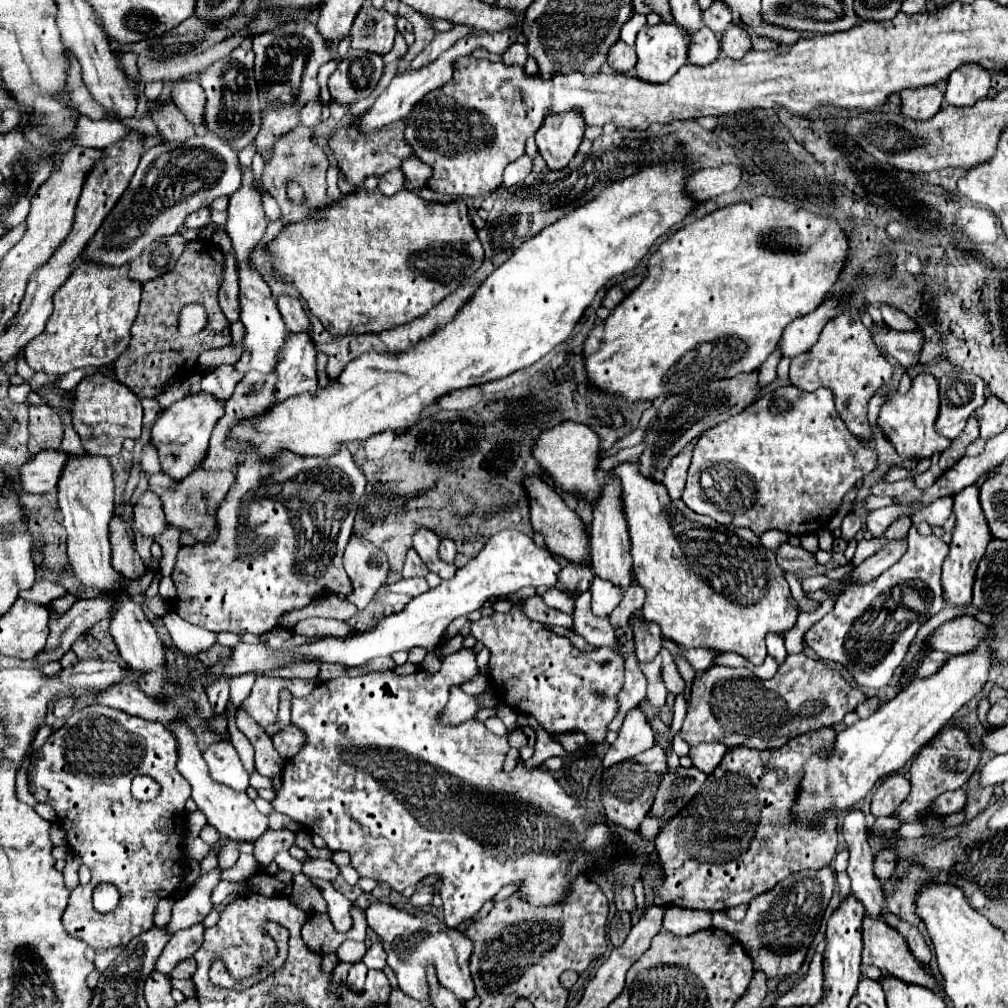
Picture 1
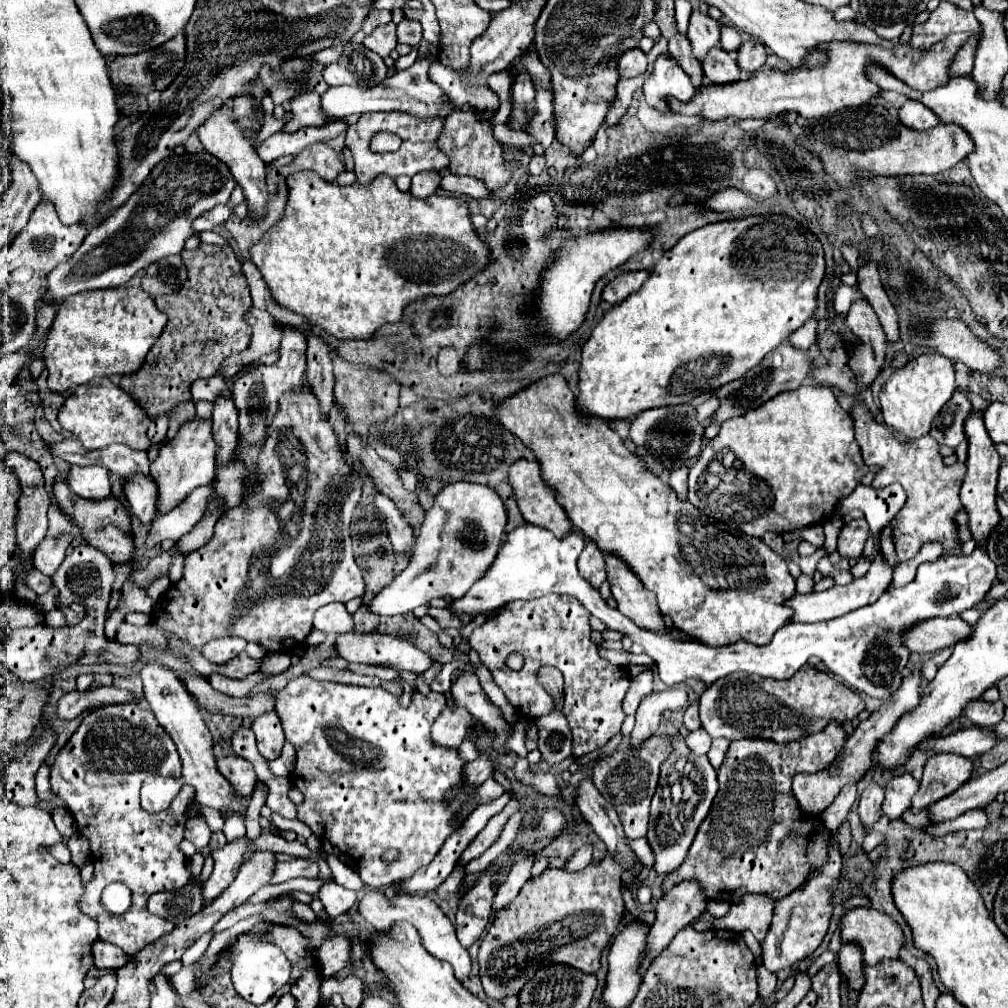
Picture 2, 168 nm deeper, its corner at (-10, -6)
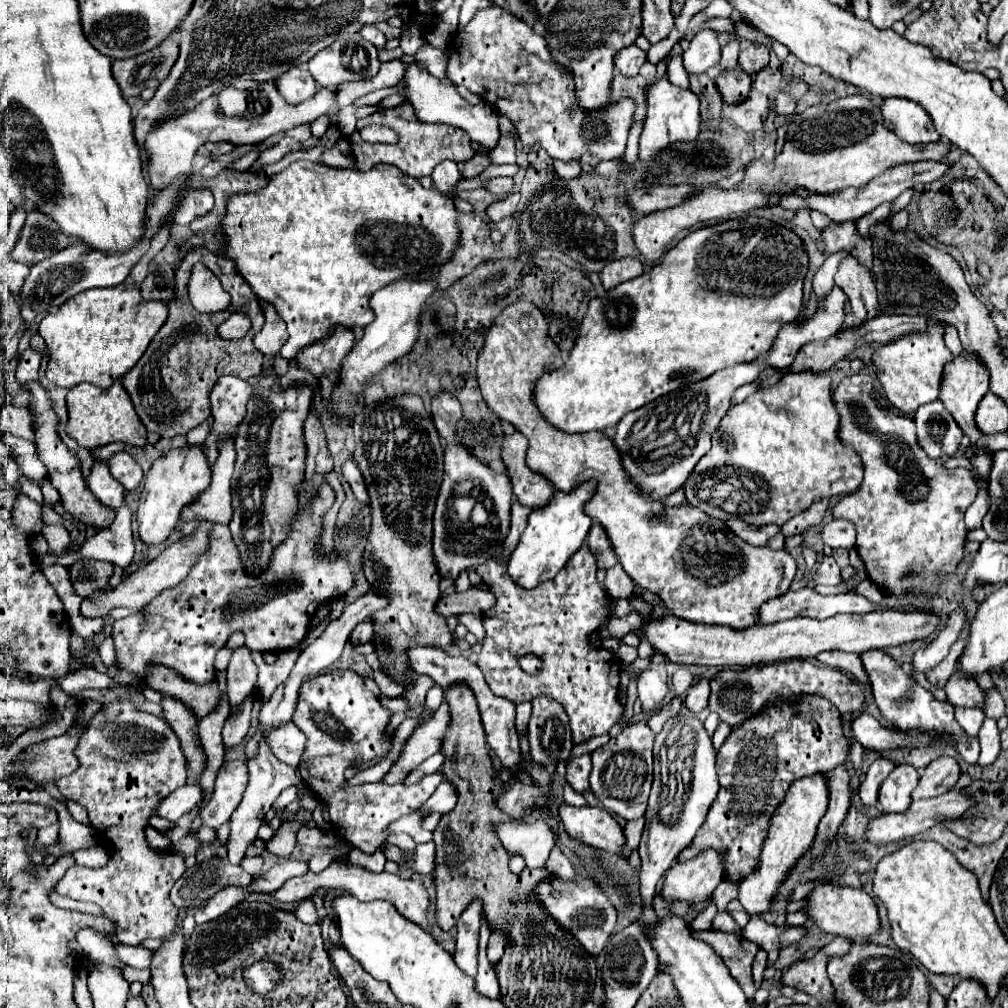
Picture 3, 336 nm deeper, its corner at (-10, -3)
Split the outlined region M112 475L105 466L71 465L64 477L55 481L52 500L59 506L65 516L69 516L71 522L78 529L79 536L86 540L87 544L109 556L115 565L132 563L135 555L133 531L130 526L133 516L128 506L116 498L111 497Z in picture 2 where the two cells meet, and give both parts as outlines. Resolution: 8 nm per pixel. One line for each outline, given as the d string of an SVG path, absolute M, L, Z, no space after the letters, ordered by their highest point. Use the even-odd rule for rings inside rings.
M71 465L63 477L72 492L88 500L105 500L111 497L112 475L105 466Z
M63 477L55 481L52 500L59 506L62 514L70 517L71 522L78 529L79 536L83 537L87 544L109 556L113 564L124 565L133 562L135 546L132 534L135 527L130 526L130 519L133 520L133 516L128 506L122 505L113 497L99 501L77 496Z

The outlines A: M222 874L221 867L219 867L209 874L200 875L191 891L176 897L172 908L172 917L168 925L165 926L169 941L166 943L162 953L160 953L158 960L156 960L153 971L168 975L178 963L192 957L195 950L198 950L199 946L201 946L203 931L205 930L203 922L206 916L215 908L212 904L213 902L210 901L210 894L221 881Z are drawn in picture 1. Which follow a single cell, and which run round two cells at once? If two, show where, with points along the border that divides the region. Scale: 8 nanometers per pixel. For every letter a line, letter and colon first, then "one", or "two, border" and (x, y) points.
A: two, border (202, 923), (200, 922), (182, 929), (169, 937)

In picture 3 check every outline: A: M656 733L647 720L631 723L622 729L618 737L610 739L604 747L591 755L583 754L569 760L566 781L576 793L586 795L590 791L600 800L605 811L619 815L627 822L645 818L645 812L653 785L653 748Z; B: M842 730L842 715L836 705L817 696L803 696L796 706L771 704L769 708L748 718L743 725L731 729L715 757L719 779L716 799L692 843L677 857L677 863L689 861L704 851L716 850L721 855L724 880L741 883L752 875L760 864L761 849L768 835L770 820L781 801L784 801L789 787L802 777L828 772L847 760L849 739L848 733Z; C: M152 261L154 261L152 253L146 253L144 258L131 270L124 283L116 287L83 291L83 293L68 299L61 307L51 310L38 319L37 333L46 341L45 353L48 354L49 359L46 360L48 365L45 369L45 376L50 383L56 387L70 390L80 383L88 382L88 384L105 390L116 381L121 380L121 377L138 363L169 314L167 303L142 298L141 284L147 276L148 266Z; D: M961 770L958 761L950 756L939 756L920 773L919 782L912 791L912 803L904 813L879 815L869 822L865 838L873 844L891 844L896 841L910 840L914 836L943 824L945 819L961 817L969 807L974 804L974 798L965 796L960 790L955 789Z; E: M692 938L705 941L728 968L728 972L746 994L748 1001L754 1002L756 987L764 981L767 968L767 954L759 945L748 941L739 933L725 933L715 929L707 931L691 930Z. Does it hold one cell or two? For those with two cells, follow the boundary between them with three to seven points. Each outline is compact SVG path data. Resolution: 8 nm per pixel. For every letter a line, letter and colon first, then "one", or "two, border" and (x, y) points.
A: two, border (591, 755), (591, 769), (588, 775), (588, 783), (591, 790)
B: one
C: one
D: two, border (953, 788), (937, 796), (913, 800)
E: two, border (759, 950), (755, 953), (752, 962), (752, 979), (756, 986)

